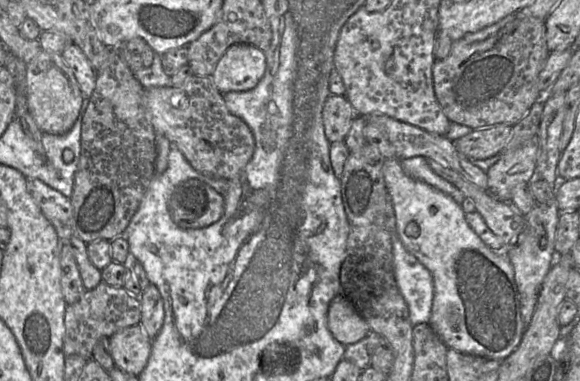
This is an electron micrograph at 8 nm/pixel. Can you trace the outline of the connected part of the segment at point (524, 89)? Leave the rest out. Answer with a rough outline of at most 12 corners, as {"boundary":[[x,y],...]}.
{"boundary":[[545,21],[452,41],[432,68],[450,123],[514,126],[546,94]]}

